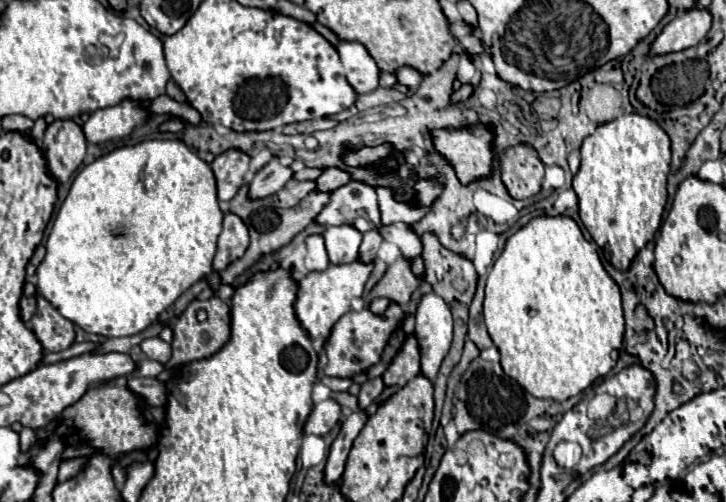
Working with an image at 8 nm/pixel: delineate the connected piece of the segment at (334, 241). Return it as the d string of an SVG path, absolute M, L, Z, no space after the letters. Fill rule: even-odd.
M349 224L343 226L329 226L325 230L325 246L329 260L333 264L345 264L355 260L359 256L359 246L361 246L363 234Z

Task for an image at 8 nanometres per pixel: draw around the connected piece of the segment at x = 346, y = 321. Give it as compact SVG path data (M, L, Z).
M391 304L383 316L375 316L369 308L363 308L361 312L347 312L345 316L339 318L335 328L331 330L331 336L327 340L327 366L325 366L325 376L335 376L335 378L353 378L359 372L365 372L369 366L377 364L381 358L381 352L391 336L391 332L401 324L403 320L403 310L397 304Z

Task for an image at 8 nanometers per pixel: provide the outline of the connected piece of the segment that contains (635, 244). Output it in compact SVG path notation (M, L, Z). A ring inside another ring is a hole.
M635 112L597 126L597 130L581 144L581 168L573 176L573 190L579 198L579 216L591 238L603 250L603 256L619 270L627 270L637 252L653 240L659 230L663 208L667 204L669 164L671 140L667 132L655 120Z

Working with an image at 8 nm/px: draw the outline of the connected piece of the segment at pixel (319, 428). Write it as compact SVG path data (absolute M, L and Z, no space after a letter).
M327 398L315 404L315 408L311 410L305 422L305 434L325 436L339 422L339 418L341 418L341 406L333 398Z

